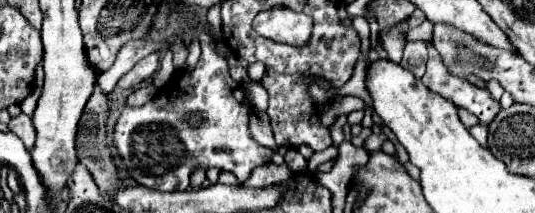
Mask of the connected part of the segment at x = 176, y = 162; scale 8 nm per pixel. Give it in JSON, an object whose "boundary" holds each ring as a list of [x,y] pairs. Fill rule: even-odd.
{"boundary":[[[201,34],[199,40],[201,58],[191,72],[175,74],[145,106],[125,106],[117,120],[115,146],[129,174],[141,186],[161,192],[187,190],[193,170],[213,166],[245,182],[255,166],[267,164],[273,156],[271,148],[259,146],[250,135],[247,122],[251,102],[245,98],[243,84],[229,76],[227,60],[215,52],[215,42],[209,42],[209,34]],[[193,112],[201,114],[201,122],[189,124]]]}

